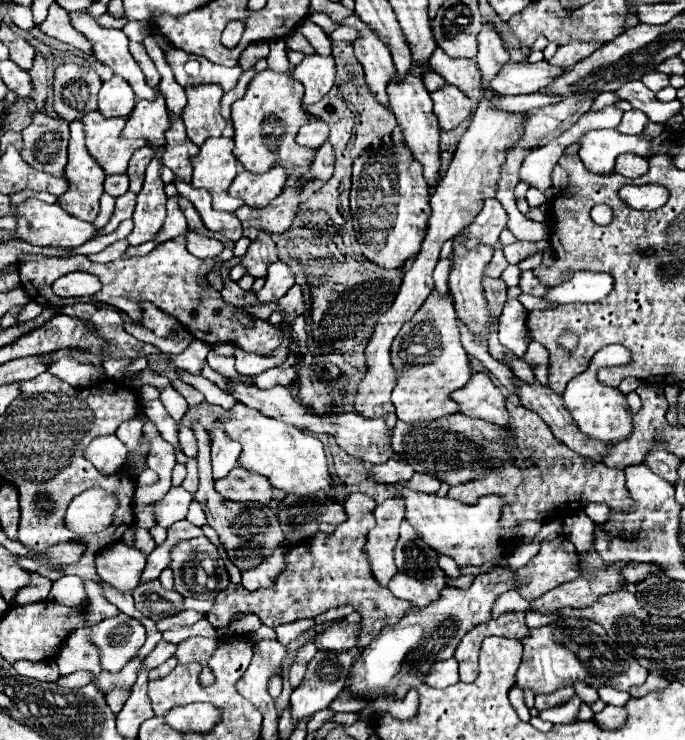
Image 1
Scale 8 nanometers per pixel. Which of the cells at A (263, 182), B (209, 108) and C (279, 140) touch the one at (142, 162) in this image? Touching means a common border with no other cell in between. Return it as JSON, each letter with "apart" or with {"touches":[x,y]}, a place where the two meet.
{"A":"apart","B":"apart","C":"apart"}

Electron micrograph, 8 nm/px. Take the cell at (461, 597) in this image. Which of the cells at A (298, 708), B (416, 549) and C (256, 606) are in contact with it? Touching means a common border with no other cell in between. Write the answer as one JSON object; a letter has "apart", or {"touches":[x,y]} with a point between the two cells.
{"A":{"touches":[351,667]},"B":{"touches":[431,601]},"C":{"touches":[383,627]}}

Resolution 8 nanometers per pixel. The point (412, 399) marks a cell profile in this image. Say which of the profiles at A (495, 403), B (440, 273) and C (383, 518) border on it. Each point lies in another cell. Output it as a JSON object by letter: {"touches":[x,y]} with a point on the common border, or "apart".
{"A":{"touches":[455,391]},"B":{"touches":[441,293]},"C":"apart"}

